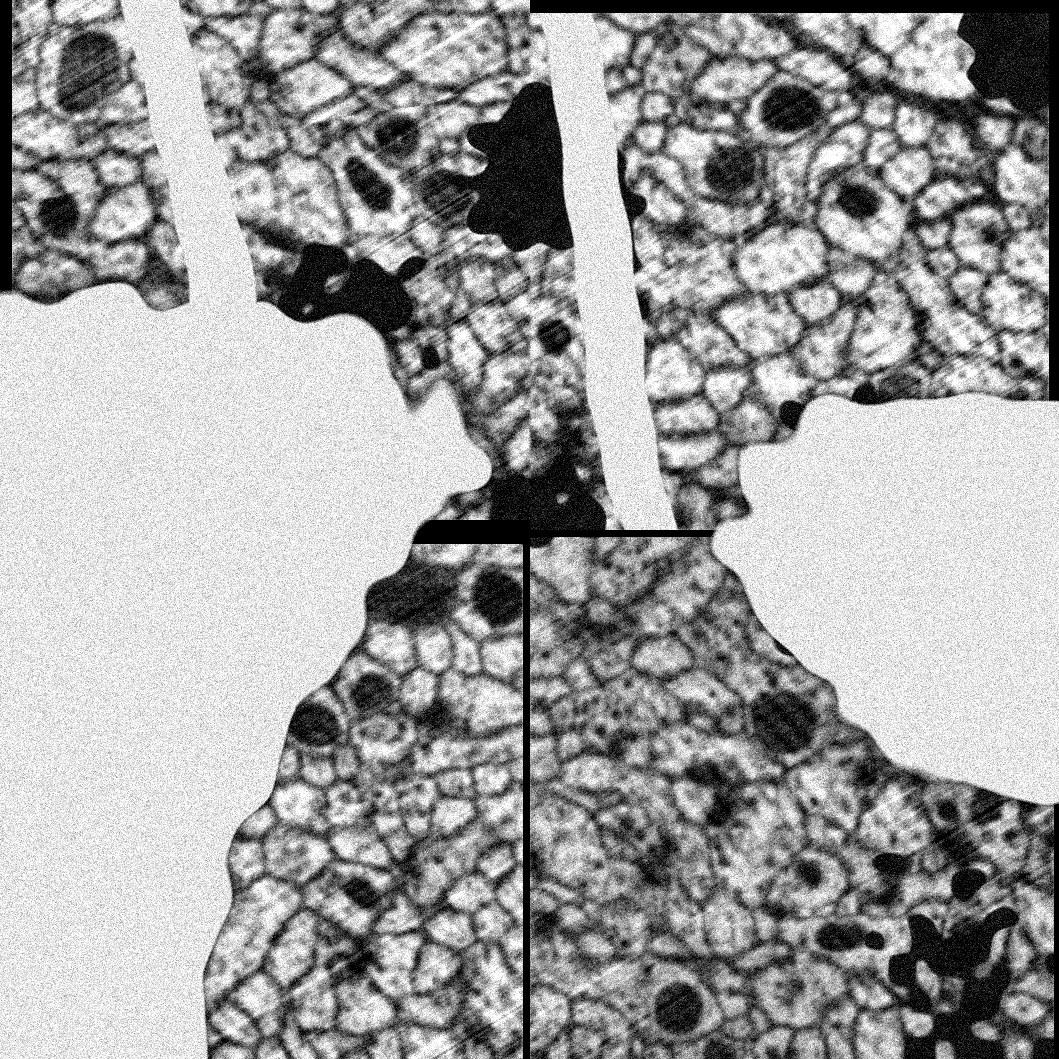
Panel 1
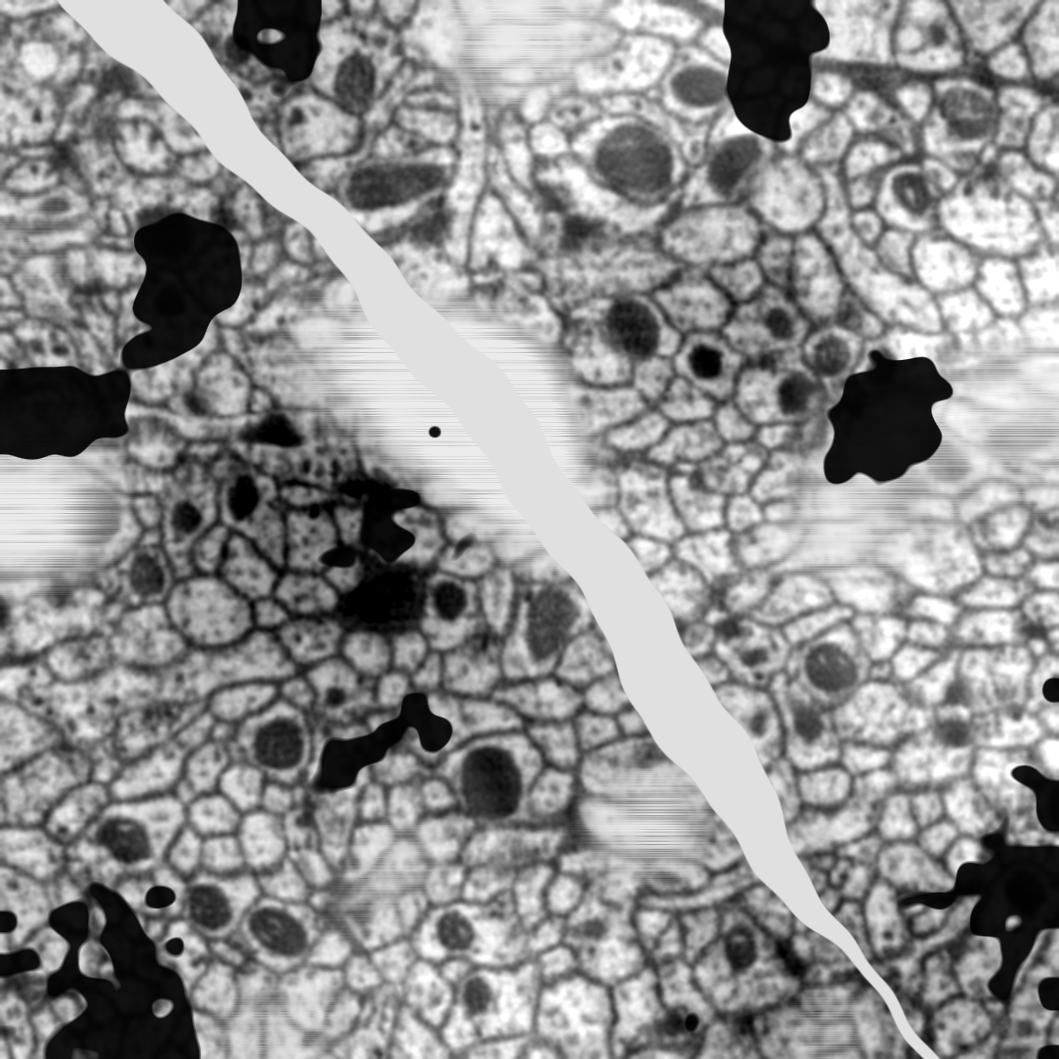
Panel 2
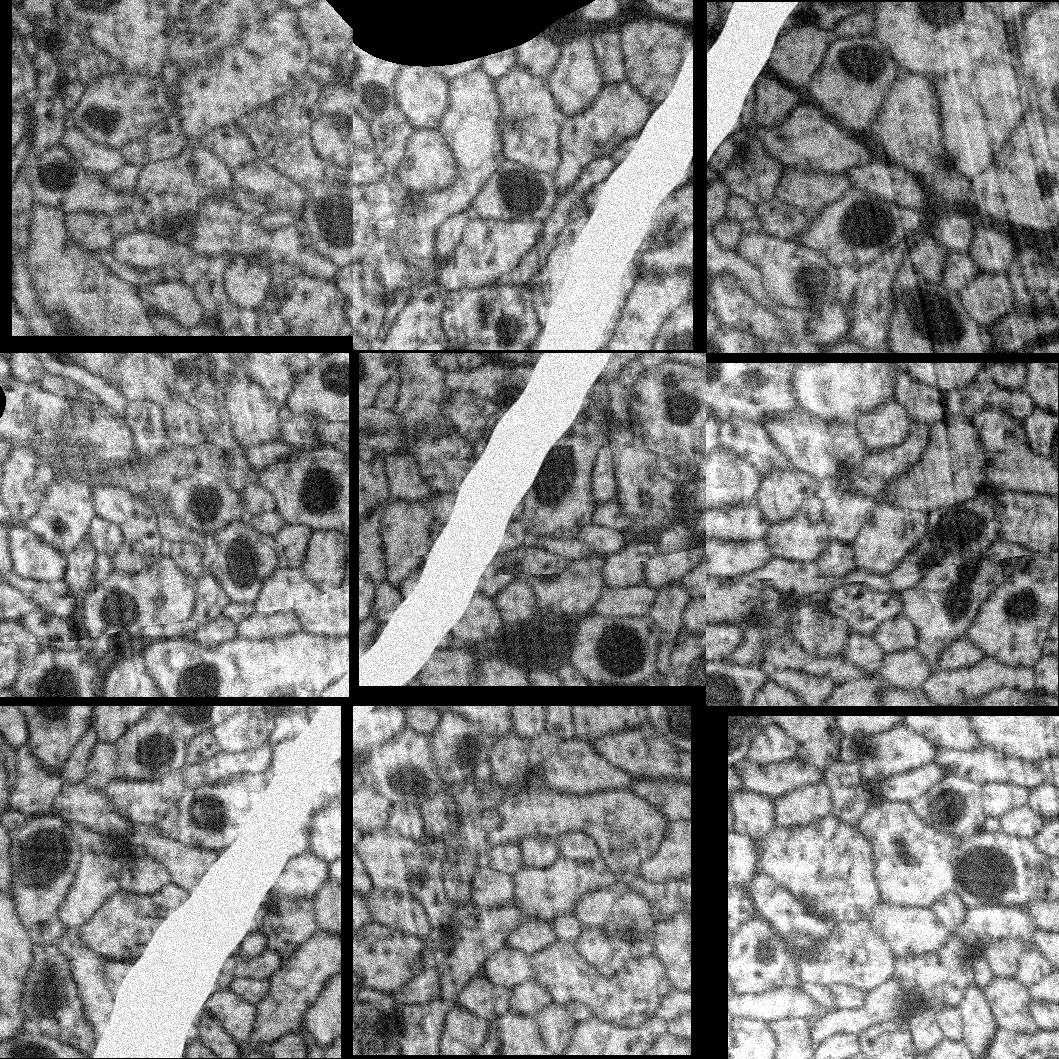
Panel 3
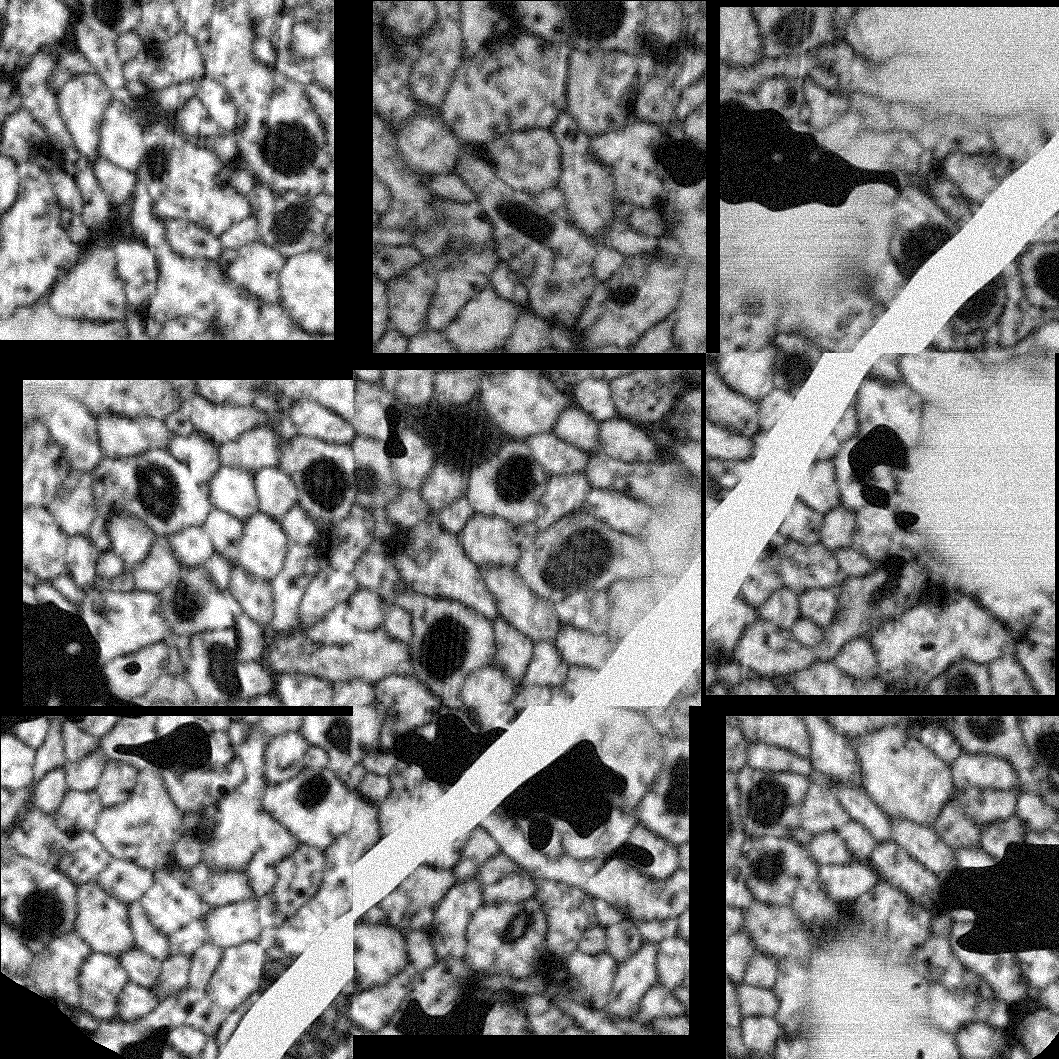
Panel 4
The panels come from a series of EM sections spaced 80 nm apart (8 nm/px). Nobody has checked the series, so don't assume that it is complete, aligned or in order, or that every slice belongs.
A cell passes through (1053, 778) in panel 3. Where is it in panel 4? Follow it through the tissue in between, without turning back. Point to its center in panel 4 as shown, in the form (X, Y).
(924, 846)

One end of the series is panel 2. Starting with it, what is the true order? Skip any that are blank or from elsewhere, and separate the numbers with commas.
2, 4, 1, 3

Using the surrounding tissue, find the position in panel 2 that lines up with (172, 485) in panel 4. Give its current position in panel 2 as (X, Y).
(130, 826)

